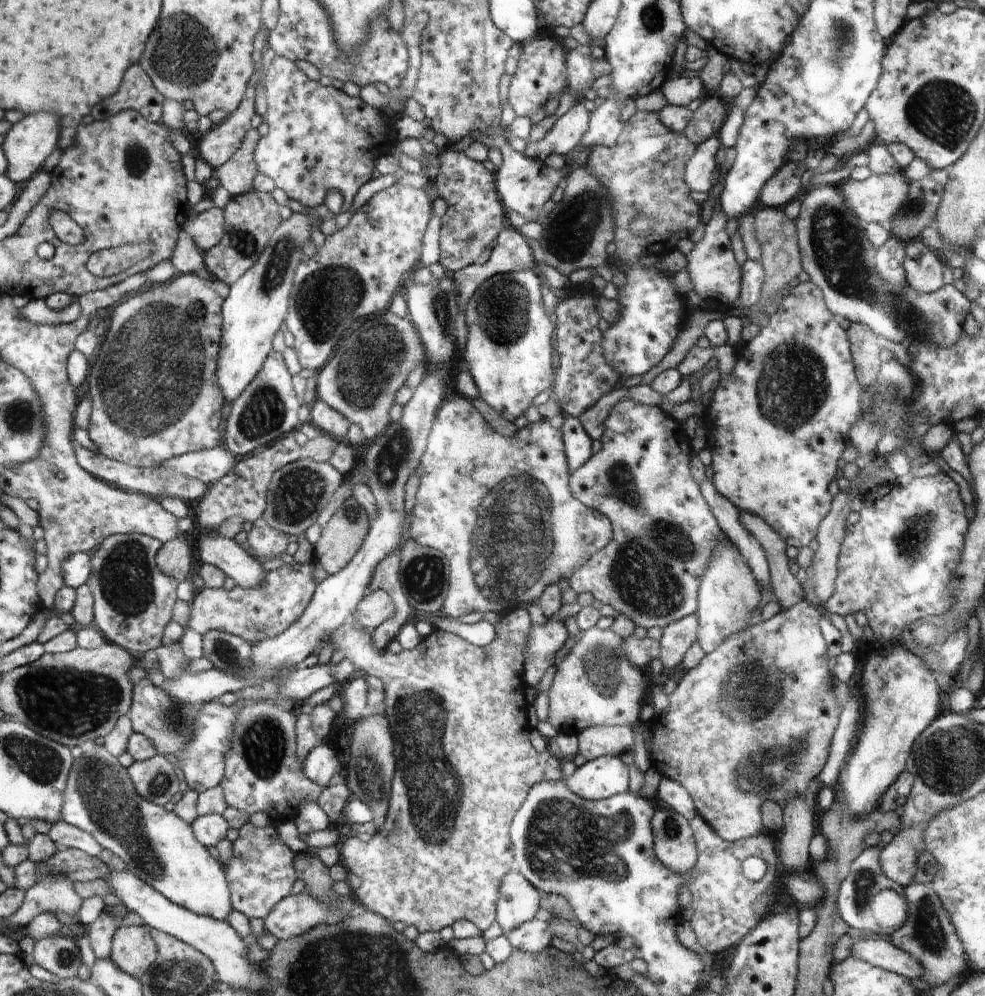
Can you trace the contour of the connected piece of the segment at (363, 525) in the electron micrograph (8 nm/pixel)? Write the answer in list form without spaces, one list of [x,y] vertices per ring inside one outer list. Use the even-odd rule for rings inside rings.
[[[349,497],[342,502],[342,506],[334,512],[334,515],[325,526],[322,527],[322,534],[314,544],[313,558],[320,562],[327,575],[334,575],[336,572],[346,567],[352,560],[352,556],[357,555],[358,548],[365,543],[366,534],[370,529],[370,521],[367,511],[353,497]]]

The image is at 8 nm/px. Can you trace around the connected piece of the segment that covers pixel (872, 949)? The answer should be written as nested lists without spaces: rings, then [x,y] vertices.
[[[886,938],[883,940],[856,939],[850,955],[856,956],[862,962],[900,974],[908,980],[922,978],[920,964],[910,954],[892,945]]]

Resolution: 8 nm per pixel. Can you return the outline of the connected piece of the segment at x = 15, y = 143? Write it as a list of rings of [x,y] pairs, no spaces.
[[[34,114],[34,116],[25,116],[20,122],[12,124],[12,128],[5,135],[6,140],[1,146],[9,160],[9,170],[5,176],[20,188],[20,182],[30,180],[40,170],[42,162],[56,148],[58,136],[61,136],[61,126],[54,114]]]

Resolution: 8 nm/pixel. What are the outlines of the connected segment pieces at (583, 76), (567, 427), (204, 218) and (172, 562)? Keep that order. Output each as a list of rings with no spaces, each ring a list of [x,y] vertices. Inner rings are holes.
[[[586,44],[578,46],[568,52],[566,66],[569,68],[569,84],[571,90],[578,90],[579,97],[583,97],[588,90],[592,89],[592,82],[596,78],[592,70],[592,47]]]
[[[569,415],[564,417],[564,426],[561,430],[565,442],[565,453],[568,457],[569,469],[574,471],[593,456],[591,448],[593,441],[589,439],[578,419]]]
[[[210,208],[197,214],[194,220],[186,220],[184,232],[188,232],[199,251],[210,251],[225,235],[225,216],[222,208]]]
[[[182,535],[162,543],[161,551],[157,553],[158,568],[177,582],[191,578],[190,566],[194,560],[192,547]]]

